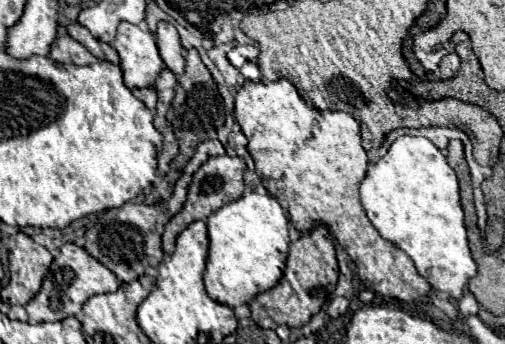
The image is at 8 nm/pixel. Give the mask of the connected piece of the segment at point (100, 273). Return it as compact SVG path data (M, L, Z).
M64 244L52 262L40 292L24 306L28 312L28 322L30 324L56 322L64 320L66 316L76 316L90 296L116 292L118 286L120 286L118 278L108 268L104 268L96 258L92 258L84 248L76 244Z

